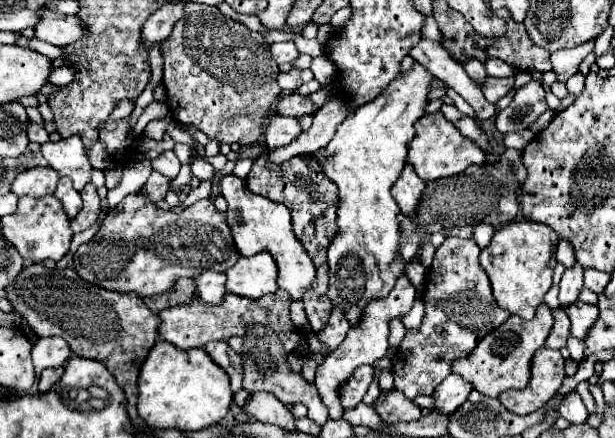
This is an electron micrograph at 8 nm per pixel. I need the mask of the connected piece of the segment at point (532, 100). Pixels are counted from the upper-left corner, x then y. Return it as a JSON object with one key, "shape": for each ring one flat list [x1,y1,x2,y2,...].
{"shape":[[530,81,520,87,512,103,496,115,496,129,502,135,528,129,548,109,544,95,546,93,540,81]]}

